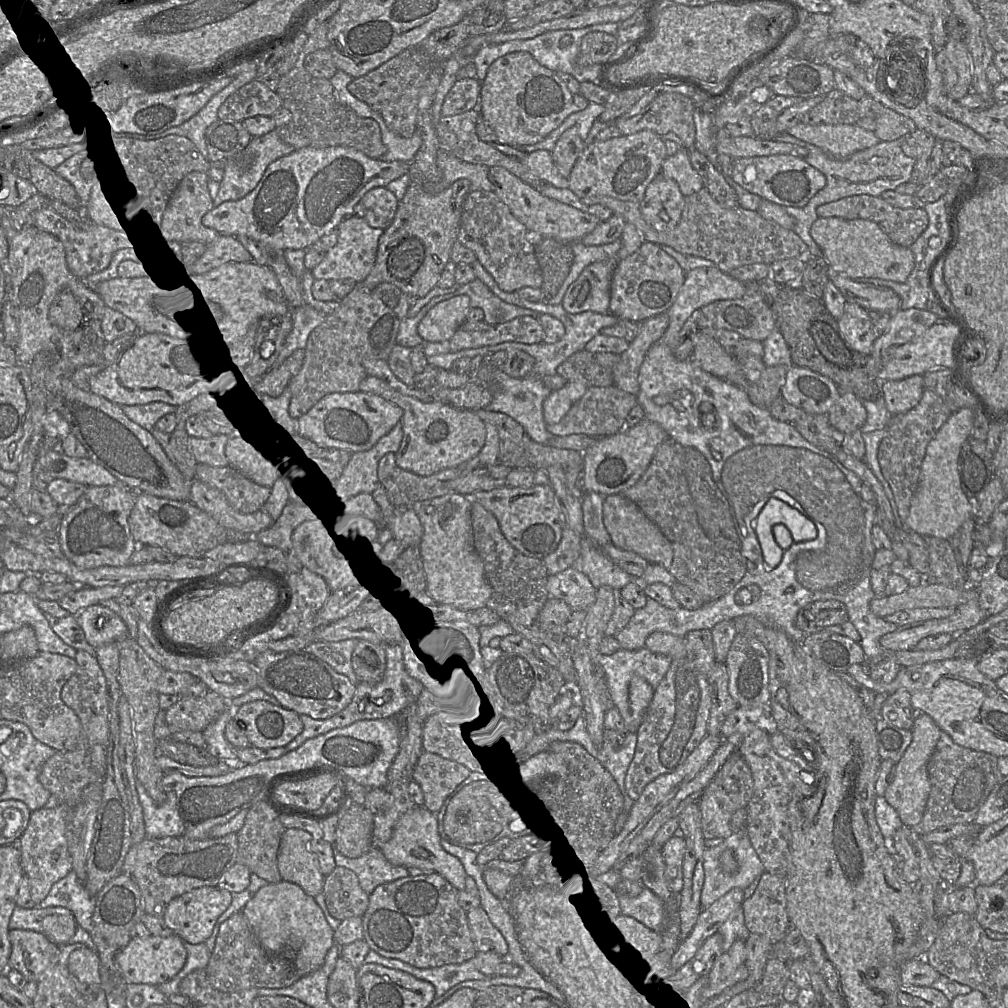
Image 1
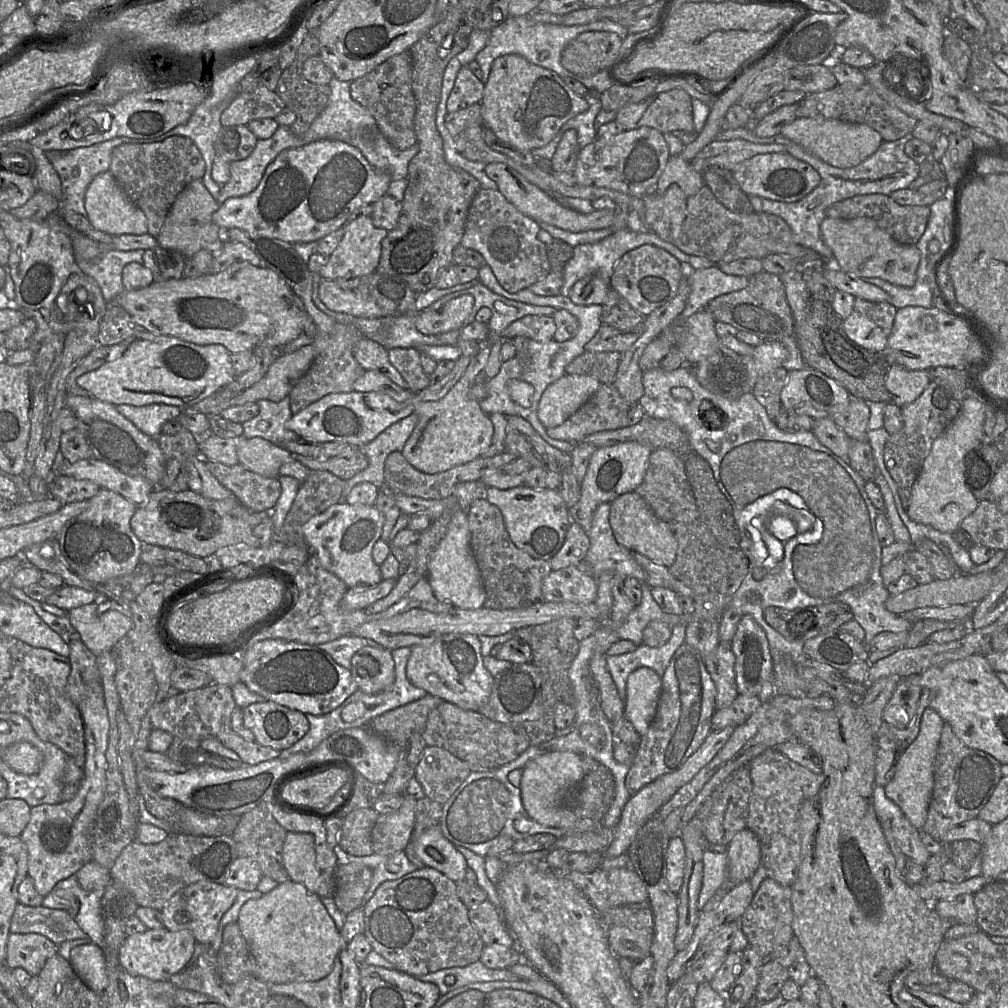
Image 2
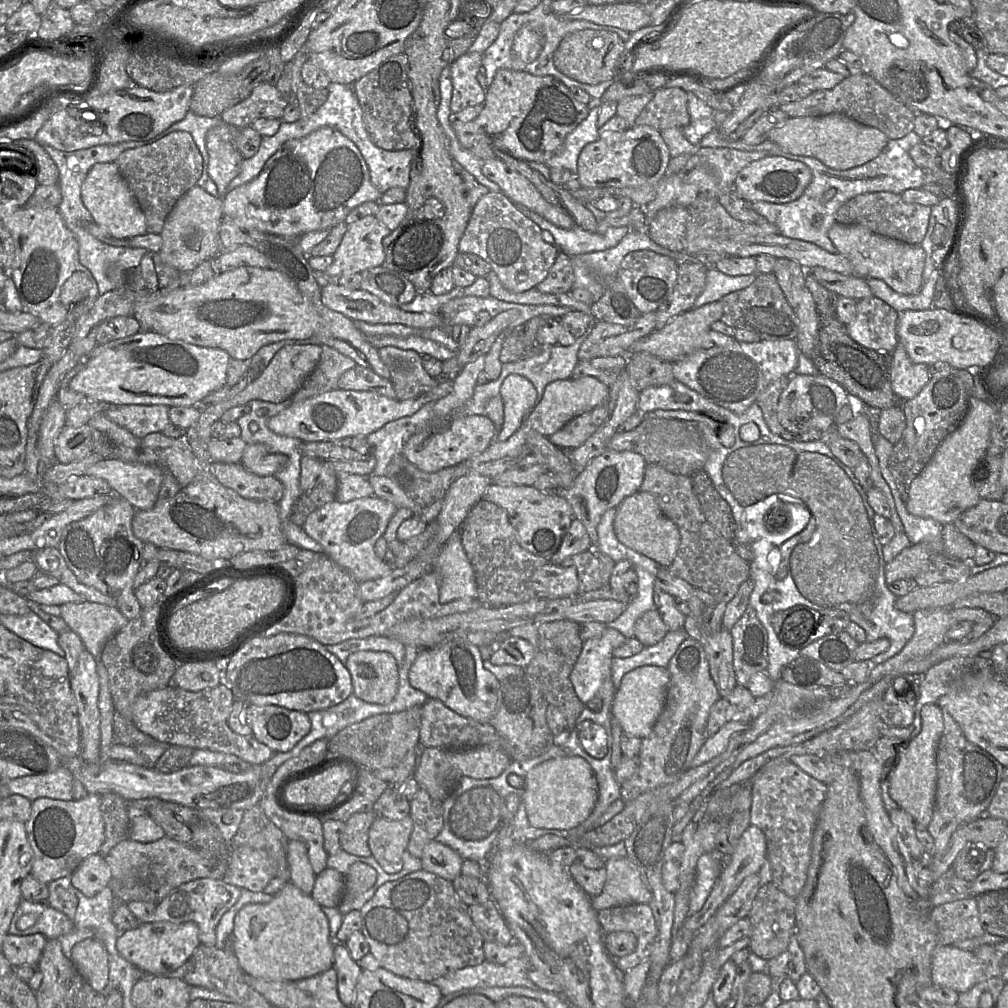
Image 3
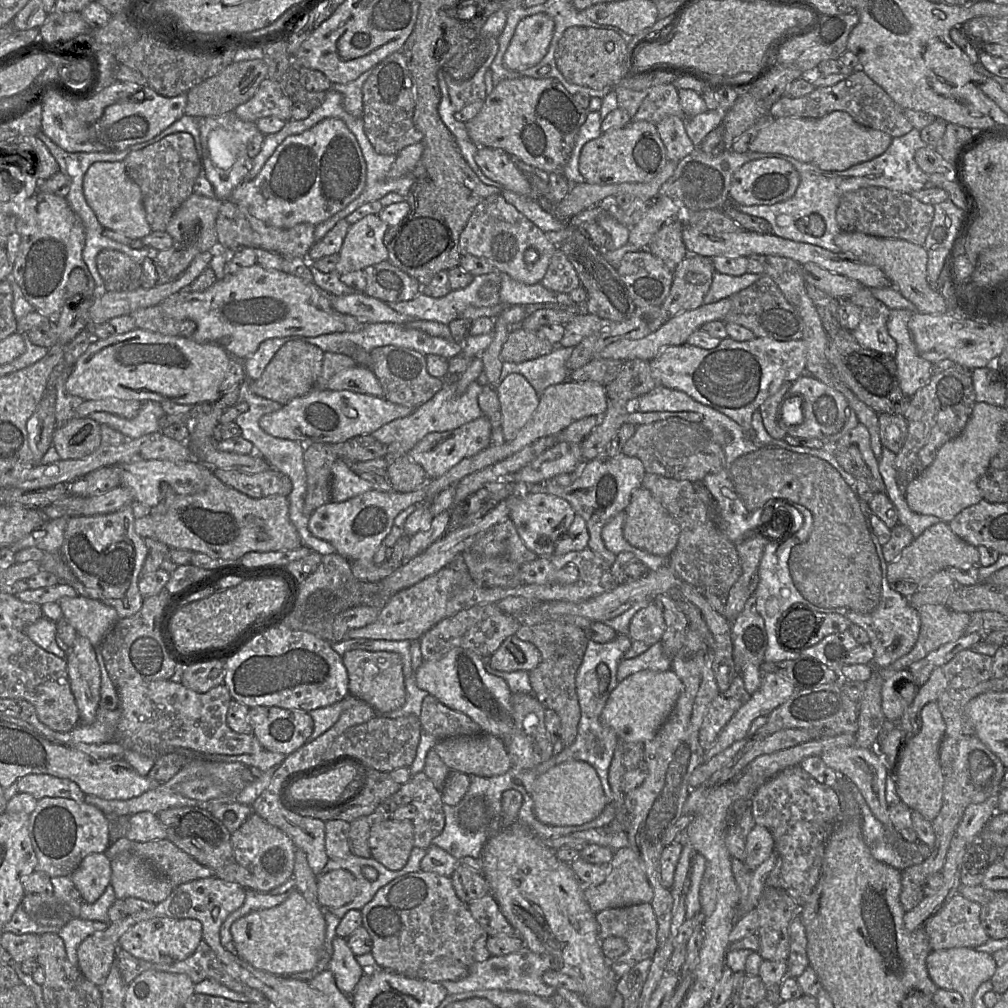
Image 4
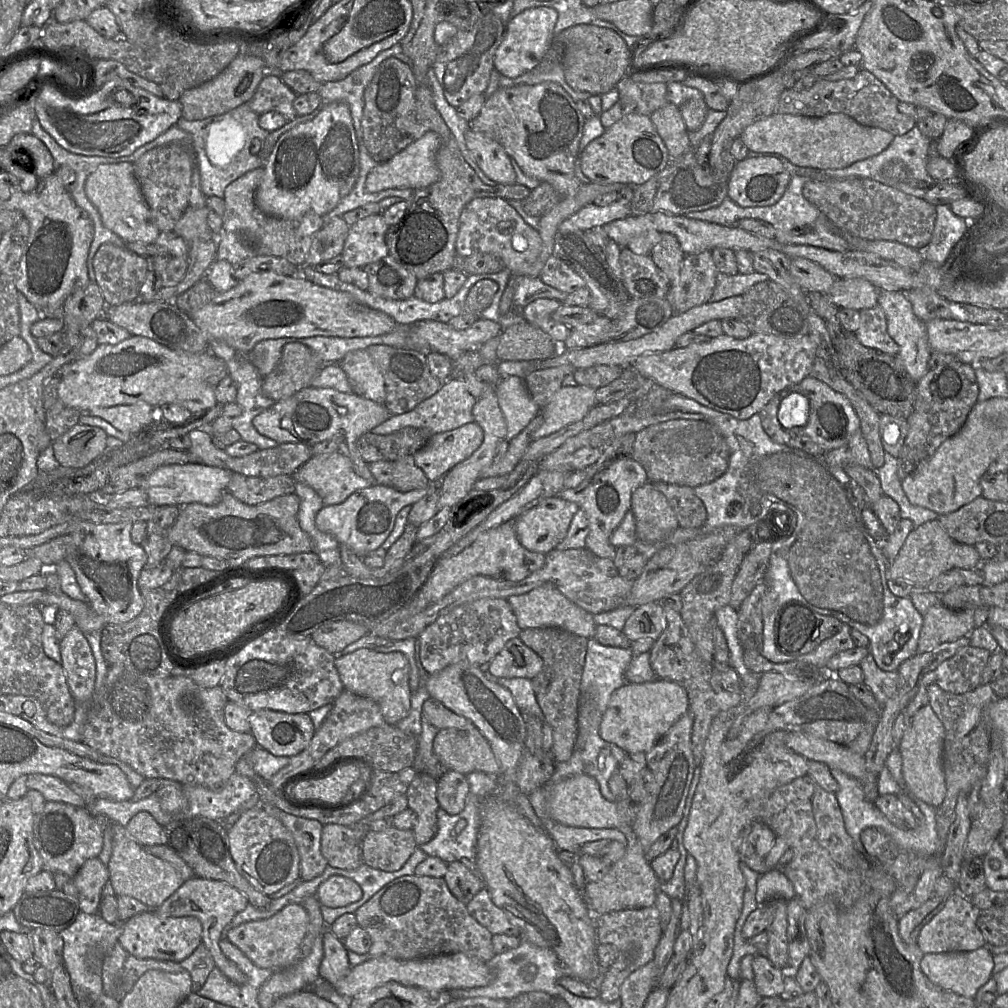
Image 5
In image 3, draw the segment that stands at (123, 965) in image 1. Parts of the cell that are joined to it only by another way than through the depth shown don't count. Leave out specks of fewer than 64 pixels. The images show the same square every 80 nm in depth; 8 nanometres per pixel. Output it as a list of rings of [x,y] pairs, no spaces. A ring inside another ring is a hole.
[[[168,921],[141,923],[138,927],[120,932],[116,947],[128,962],[148,975],[165,975],[178,969],[200,945],[199,928],[195,922],[172,923]]]

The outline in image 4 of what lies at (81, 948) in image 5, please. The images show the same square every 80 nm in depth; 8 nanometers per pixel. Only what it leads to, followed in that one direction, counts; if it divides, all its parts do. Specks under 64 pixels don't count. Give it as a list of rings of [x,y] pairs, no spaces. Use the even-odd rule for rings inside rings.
[[[80,917],[72,918],[65,926],[58,930],[58,935],[64,941],[64,946],[69,961],[77,966],[77,948],[80,943],[95,932],[103,931],[110,922],[84,920]]]

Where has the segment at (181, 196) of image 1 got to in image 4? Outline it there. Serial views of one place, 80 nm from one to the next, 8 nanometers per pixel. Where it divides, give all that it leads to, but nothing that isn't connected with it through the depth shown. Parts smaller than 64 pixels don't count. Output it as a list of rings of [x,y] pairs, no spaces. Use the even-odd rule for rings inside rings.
[[[193,192],[173,214],[165,230],[172,237],[173,244],[170,248],[157,252],[155,256],[171,280],[184,272],[196,255],[217,248],[216,219],[221,204],[222,201],[218,198],[209,198]]]

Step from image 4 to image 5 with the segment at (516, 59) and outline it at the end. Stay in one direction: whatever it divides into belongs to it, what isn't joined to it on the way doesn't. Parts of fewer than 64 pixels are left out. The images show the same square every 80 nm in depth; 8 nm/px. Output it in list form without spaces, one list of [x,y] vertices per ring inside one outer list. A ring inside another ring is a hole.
[[[550,7],[526,9],[511,18],[505,26],[501,44],[495,52],[494,68],[508,78],[519,77],[534,69],[552,45],[557,20],[558,12]]]

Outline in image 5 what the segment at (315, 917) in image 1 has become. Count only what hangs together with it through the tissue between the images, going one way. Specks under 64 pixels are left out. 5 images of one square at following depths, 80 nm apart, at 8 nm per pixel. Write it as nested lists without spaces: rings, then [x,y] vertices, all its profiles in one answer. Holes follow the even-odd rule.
[[[289,904],[270,918],[243,923],[231,929],[226,939],[239,948],[256,966],[283,970],[301,958],[301,944],[309,924],[308,913],[302,904]]]

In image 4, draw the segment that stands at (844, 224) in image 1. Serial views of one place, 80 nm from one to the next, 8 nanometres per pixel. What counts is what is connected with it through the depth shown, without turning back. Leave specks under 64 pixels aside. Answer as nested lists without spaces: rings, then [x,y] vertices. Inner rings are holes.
[[[841,231],[834,238],[843,253],[851,253],[861,261],[879,267],[891,282],[891,286],[912,302],[916,312],[940,315],[948,312],[948,306],[941,294],[932,288],[927,280],[927,252],[923,246],[901,239],[876,237],[861,232]]]

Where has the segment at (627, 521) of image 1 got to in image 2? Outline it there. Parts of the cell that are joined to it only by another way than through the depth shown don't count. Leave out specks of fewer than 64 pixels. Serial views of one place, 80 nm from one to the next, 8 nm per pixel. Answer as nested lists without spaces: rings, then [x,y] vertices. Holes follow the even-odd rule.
[[[635,491],[620,495],[610,503],[609,522],[617,543],[623,547],[667,568],[675,562],[678,542],[672,529],[654,514],[647,502]]]

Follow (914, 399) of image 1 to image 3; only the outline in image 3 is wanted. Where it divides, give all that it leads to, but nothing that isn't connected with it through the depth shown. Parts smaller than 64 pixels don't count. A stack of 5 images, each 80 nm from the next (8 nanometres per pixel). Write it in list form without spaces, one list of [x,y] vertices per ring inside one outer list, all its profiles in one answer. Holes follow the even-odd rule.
[[[900,342],[892,356],[892,390],[902,401],[910,400],[929,382],[931,378],[929,365],[912,362]]]

